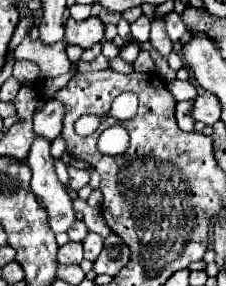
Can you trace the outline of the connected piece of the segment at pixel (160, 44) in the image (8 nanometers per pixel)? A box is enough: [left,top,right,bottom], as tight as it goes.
[149,18,173,58]

